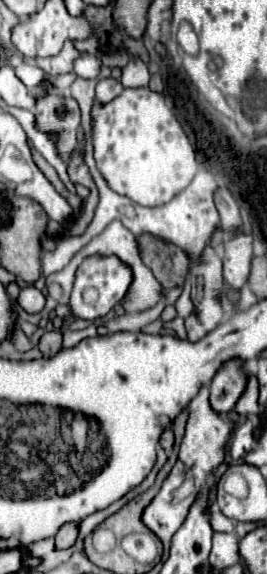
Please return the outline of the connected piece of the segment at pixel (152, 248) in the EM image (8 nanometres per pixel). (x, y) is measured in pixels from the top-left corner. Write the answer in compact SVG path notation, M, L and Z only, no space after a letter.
M142 234L138 238L138 248L140 248L142 262L154 272L156 280L164 288L174 288L184 284L184 260L186 260L186 274L188 274L190 258L188 254L184 258L184 252L178 246L172 246L170 242L160 240L152 234Z

